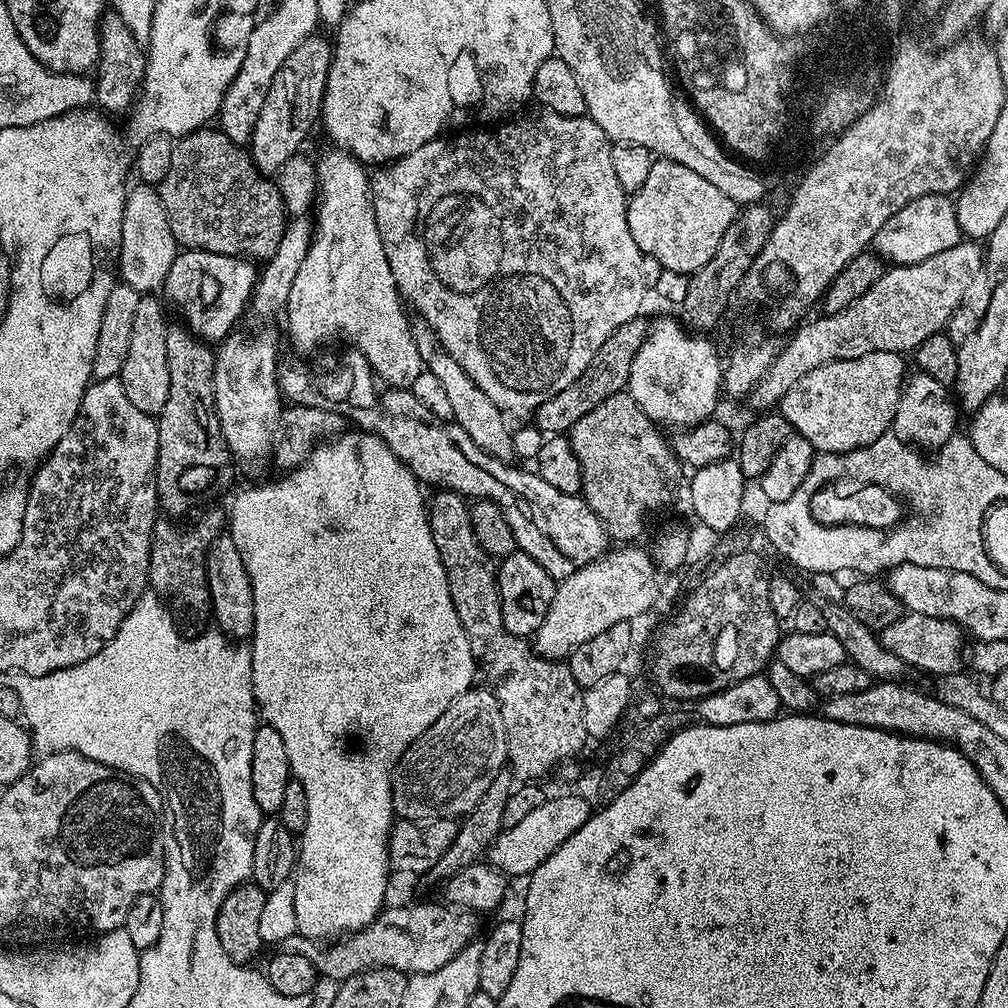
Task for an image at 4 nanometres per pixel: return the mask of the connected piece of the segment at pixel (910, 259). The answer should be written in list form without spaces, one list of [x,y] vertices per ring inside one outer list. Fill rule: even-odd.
[[[947,195],[923,196],[902,206],[902,210],[898,210],[898,214],[894,214],[894,218],[890,222],[886,222],[886,226],[882,226],[882,230],[878,230],[874,241],[874,251],[877,256],[884,257],[885,261],[891,262],[893,265],[909,265],[933,258],[944,250],[950,250],[954,245],[961,243],[961,240],[962,231],[956,217],[955,203]]]

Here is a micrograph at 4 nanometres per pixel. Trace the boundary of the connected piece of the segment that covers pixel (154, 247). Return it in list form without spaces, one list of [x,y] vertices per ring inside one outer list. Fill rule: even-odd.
[[[133,183],[128,190],[126,206],[122,210],[122,242],[118,261],[118,276],[126,286],[134,286],[142,294],[163,289],[166,274],[174,262],[178,245],[170,230],[166,210],[159,191],[151,184]]]

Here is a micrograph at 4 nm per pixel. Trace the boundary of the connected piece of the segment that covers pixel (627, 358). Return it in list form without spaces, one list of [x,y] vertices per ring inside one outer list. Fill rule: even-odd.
[[[637,318],[618,326],[618,330],[614,330],[614,334],[610,334],[610,338],[606,338],[606,342],[598,346],[598,354],[590,358],[590,366],[586,366],[586,370],[582,370],[582,374],[578,374],[578,378],[570,386],[566,386],[566,390],[562,390],[553,400],[548,400],[536,408],[535,427],[544,434],[571,433],[578,418],[586,418],[586,414],[590,414],[594,406],[599,406],[600,403],[606,402],[606,398],[625,391],[634,354],[638,354],[638,346],[642,346],[642,342],[648,336],[649,327],[649,321],[644,321],[644,318]]]

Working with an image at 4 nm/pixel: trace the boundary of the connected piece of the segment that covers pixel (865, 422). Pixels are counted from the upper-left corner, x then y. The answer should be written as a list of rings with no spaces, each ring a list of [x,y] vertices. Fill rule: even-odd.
[[[871,352],[862,358],[835,360],[818,366],[818,370],[810,370],[806,378],[798,381],[780,399],[778,412],[784,415],[786,423],[792,424],[791,431],[805,436],[817,453],[846,452],[870,446],[876,439],[882,438],[884,432],[891,429],[892,420],[896,417],[900,393],[906,383],[904,360],[905,357],[898,352]]]

